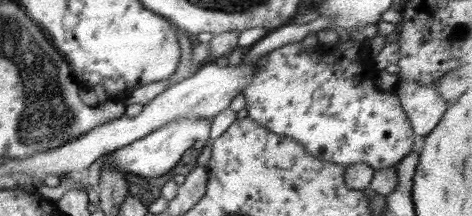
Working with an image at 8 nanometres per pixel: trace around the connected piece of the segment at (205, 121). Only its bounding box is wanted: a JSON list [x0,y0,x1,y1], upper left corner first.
[104,118,212,177]

